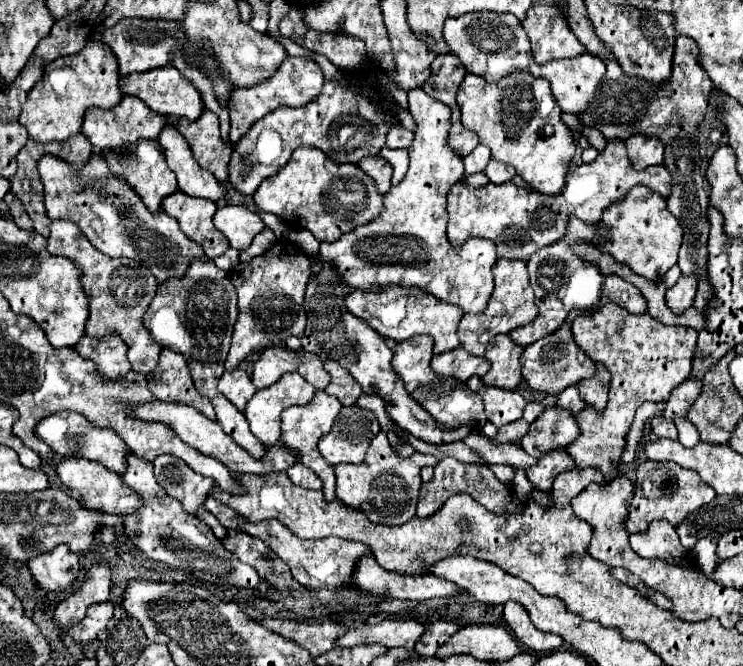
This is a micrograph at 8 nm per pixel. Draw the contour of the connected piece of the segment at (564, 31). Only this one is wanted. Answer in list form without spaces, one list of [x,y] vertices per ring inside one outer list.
[[[534,4],[528,10],[522,28],[530,38],[532,54],[538,64],[558,58],[576,58],[586,52],[586,48],[568,28],[568,22],[558,6]]]

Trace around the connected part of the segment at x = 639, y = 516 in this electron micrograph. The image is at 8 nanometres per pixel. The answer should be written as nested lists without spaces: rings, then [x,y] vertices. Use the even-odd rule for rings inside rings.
[[[648,460],[648,462],[644,462],[644,464],[638,466],[636,496],[634,496],[632,502],[630,502],[630,514],[628,514],[628,520],[626,520],[626,528],[628,528],[630,534],[644,532],[652,520],[660,520],[660,518],[668,520],[672,526],[678,526],[690,512],[694,512],[694,510],[700,508],[702,504],[712,502],[712,498],[716,496],[714,488],[708,486],[708,484],[700,478],[698,472],[694,472],[694,470],[684,470],[684,468],[680,468],[680,466],[678,466],[678,468],[674,466],[674,478],[664,480],[664,492],[660,492],[660,496],[654,496],[654,498],[646,496],[646,494],[642,492],[642,482],[644,482],[646,474],[650,474],[652,470],[664,468],[664,466],[672,466],[672,464],[670,464],[670,462],[666,462],[666,464],[664,464],[664,462],[662,462],[662,464],[656,464],[656,462],[650,462],[650,460]]]

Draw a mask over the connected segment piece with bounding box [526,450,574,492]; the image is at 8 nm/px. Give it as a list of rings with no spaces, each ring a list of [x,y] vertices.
[[[552,450],[552,452],[540,456],[540,460],[526,470],[526,474],[528,474],[528,480],[532,482],[534,488],[540,488],[540,490],[548,492],[552,488],[554,478],[560,472],[568,472],[568,470],[574,470],[572,468],[572,458],[568,456],[568,452]]]

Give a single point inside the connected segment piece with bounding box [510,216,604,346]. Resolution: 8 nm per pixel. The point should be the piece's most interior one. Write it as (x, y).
(561, 281)

